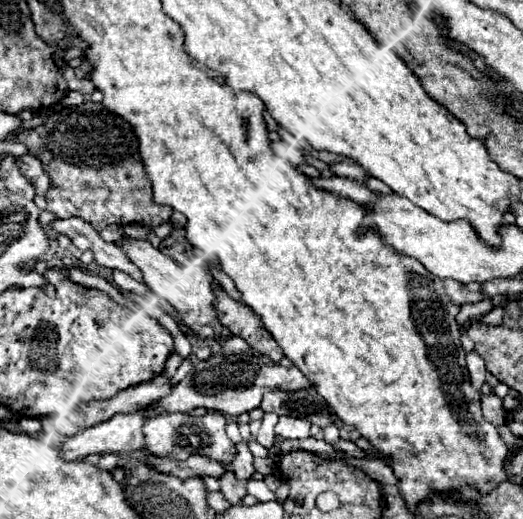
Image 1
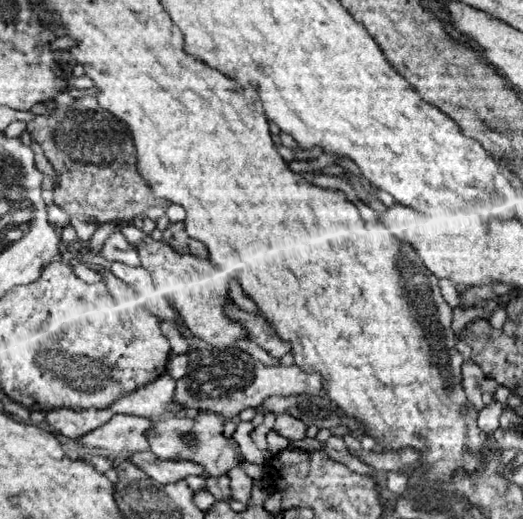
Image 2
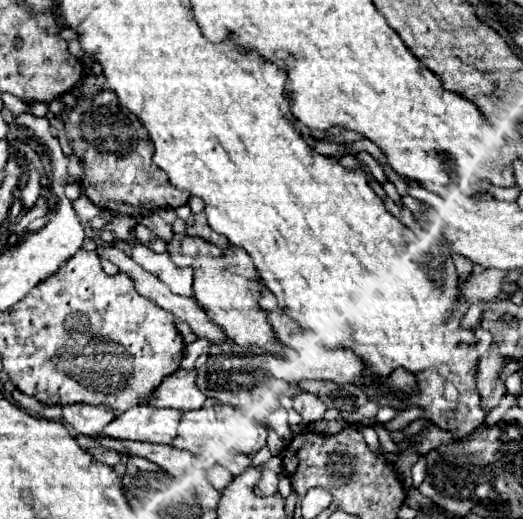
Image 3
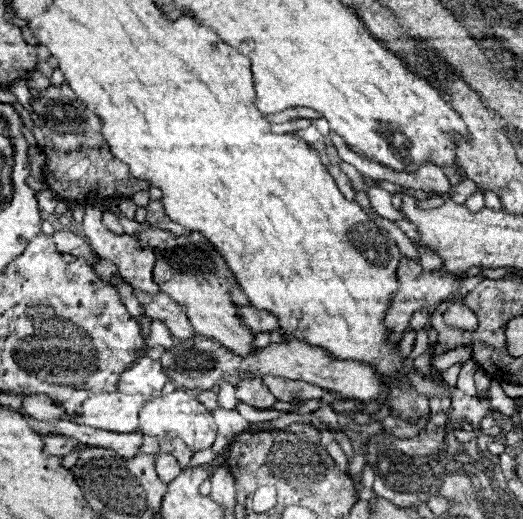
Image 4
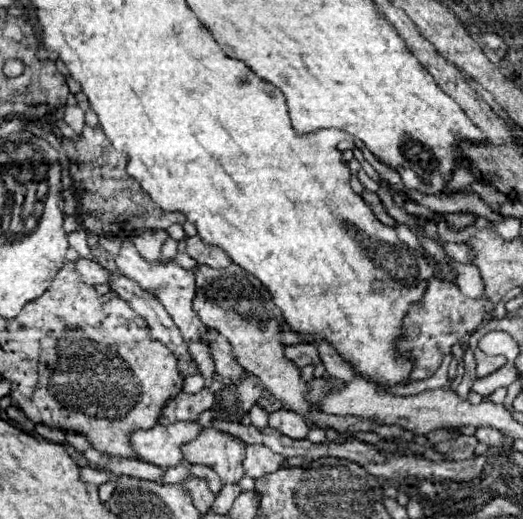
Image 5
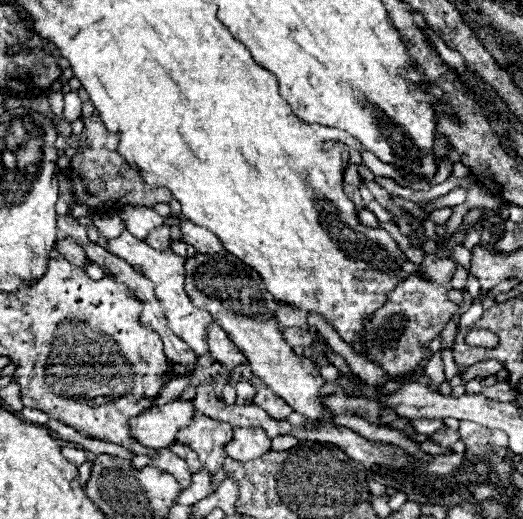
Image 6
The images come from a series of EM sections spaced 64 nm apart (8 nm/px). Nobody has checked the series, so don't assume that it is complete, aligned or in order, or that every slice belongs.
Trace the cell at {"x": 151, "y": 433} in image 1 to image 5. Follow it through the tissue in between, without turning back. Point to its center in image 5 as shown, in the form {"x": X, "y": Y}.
{"x": 224, "y": 453}

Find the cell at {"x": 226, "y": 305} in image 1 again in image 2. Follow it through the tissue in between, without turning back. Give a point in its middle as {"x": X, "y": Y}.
{"x": 262, "y": 332}

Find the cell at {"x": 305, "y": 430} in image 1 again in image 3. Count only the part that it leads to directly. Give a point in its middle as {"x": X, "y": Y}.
{"x": 310, "y": 407}

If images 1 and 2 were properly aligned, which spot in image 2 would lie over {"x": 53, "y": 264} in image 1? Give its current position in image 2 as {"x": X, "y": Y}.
{"x": 54, "y": 262}

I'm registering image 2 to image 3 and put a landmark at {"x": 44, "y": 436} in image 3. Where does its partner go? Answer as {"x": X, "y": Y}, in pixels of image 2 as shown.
{"x": 29, "y": 442}

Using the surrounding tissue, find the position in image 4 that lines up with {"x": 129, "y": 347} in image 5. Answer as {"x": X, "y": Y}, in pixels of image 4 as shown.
{"x": 94, "y": 317}

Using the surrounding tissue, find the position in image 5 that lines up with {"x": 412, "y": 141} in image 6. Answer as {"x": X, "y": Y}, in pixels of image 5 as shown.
{"x": 419, "y": 143}

